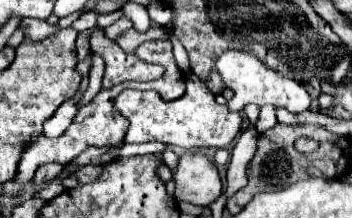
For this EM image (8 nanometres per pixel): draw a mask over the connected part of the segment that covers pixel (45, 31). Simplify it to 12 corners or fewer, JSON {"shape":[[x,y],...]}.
{"shape":[[23,18],[19,28],[29,40],[45,40],[59,28],[37,18]]}

